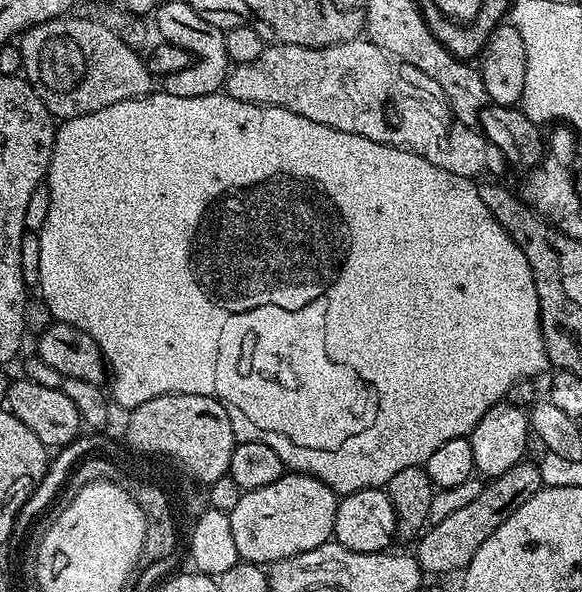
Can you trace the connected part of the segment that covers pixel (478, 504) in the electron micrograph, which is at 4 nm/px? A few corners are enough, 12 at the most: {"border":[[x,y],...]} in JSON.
{"border":[[523,460],[416,539],[426,575],[464,571],[542,490]]}

